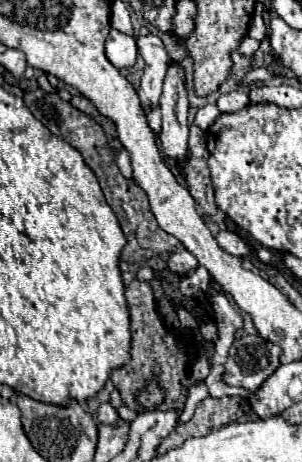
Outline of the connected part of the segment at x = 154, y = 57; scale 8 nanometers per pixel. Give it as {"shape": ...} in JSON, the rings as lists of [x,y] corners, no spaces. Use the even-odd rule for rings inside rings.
{"shape":[[[153,34],[137,36],[137,48],[145,60],[145,72],[141,76],[141,86],[139,86],[137,94],[139,94],[139,100],[145,108],[145,112],[149,112],[151,108],[159,106],[163,80],[165,80],[165,74],[169,68],[169,58],[167,58],[161,38],[153,36]]]}

